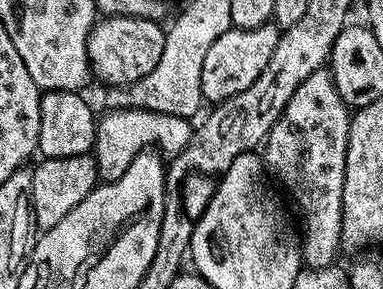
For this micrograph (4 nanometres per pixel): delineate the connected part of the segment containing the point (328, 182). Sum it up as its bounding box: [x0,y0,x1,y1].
[262,68,350,270]

